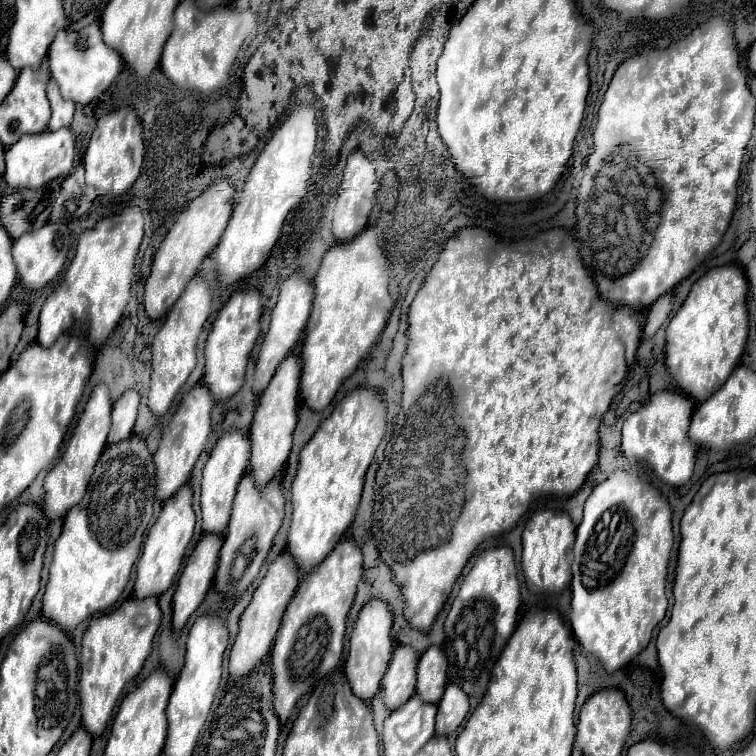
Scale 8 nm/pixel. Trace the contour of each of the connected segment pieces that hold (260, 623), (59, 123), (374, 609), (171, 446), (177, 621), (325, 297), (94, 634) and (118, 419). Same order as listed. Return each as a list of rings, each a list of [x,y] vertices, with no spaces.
[[[281,552],[267,566],[267,574],[261,580],[261,584],[257,586],[257,590],[251,598],[251,604],[241,614],[239,634],[237,634],[237,640],[235,640],[235,644],[231,648],[231,654],[229,654],[229,674],[231,674],[233,680],[251,672],[255,668],[255,664],[259,664],[265,658],[265,654],[269,652],[269,648],[275,640],[275,634],[279,630],[281,616],[283,616],[291,596],[297,590],[297,584],[299,584],[299,568],[295,564],[295,558],[291,558],[289,552]]]
[[[51,78],[47,84],[47,98],[51,102],[51,120],[49,120],[49,130],[59,130],[63,126],[69,126],[73,120],[73,112],[75,112],[75,104],[71,100],[65,100],[59,94],[59,88],[55,84],[55,80]]]
[[[369,600],[353,626],[353,632],[349,636],[349,654],[345,662],[345,676],[351,684],[351,690],[361,700],[371,700],[381,686],[381,678],[387,672],[387,666],[391,662],[393,654],[393,640],[391,640],[391,626],[393,626],[393,612],[387,602],[383,600]]]
[[[199,382],[195,388],[191,388],[183,396],[181,404],[177,406],[175,416],[165,426],[161,442],[159,442],[159,448],[157,448],[155,456],[153,456],[155,468],[157,468],[157,480],[159,480],[157,496],[161,500],[171,498],[183,484],[189,482],[191,470],[193,470],[197,458],[201,456],[201,452],[205,450],[207,438],[211,434],[211,410],[213,410],[213,404],[215,404],[215,398],[211,396],[211,390],[203,382]]]
[[[203,534],[197,542],[193,554],[187,558],[187,564],[177,582],[177,592],[173,596],[173,630],[179,634],[187,624],[189,616],[199,608],[207,590],[213,584],[217,570],[217,558],[223,544],[219,534]]]
[[[369,224],[349,242],[335,244],[321,260],[315,284],[313,310],[301,340],[301,398],[311,410],[325,410],[339,384],[355,372],[377,344],[393,308],[389,294],[391,264],[379,248],[377,228]]]
[[[149,596],[145,600],[129,598],[111,614],[93,618],[81,644],[81,678],[79,678],[79,698],[83,726],[93,736],[101,736],[111,712],[125,688],[125,684],[135,678],[143,662],[147,660],[153,644],[153,636],[161,622],[161,610],[157,598]]]
[[[127,390],[115,404],[111,414],[111,430],[109,430],[109,444],[119,442],[133,434],[133,424],[137,418],[137,404],[139,404],[139,392]]]

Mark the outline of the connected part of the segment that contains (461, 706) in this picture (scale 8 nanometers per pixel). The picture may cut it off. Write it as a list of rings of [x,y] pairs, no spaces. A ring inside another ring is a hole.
[[[449,684],[441,702],[439,702],[435,736],[447,736],[447,734],[455,732],[467,714],[469,714],[467,694],[461,688],[455,688],[455,684]]]

